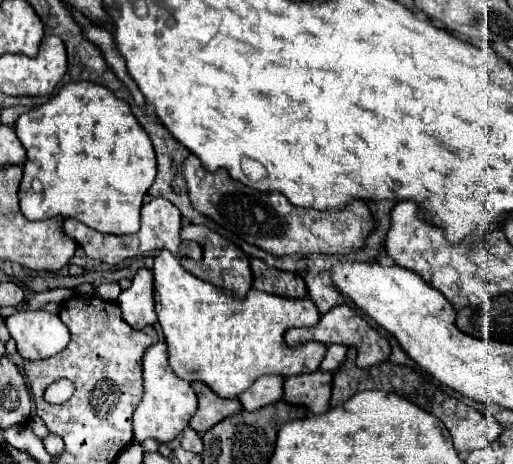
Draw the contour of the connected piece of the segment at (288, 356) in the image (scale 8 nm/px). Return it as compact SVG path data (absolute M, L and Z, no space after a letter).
M170 252L156 254L152 274L158 322L170 344L170 366L182 380L198 380L222 398L236 398L264 374L292 376L318 370L326 354L324 344L304 342L292 348L284 342L288 326L316 326L320 314L308 296L290 300L250 290L246 298L236 298L184 270Z

